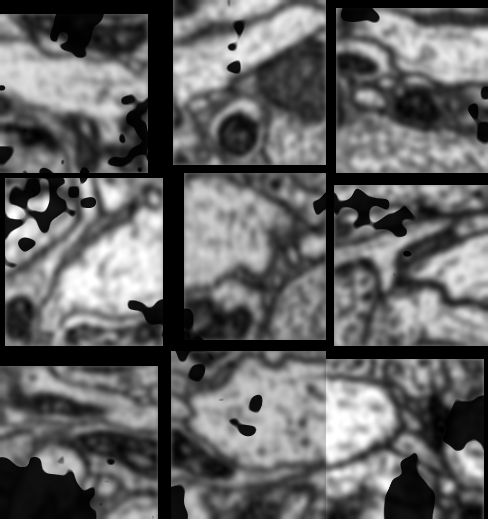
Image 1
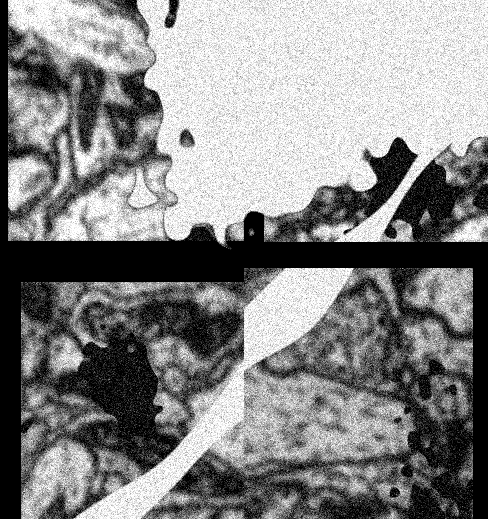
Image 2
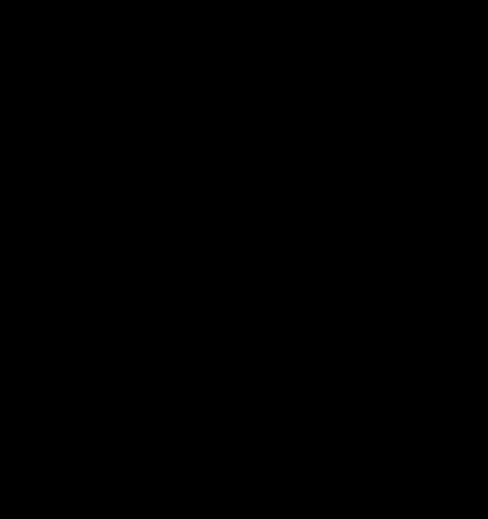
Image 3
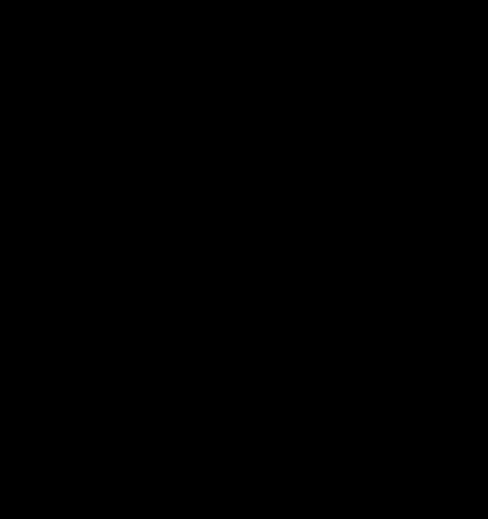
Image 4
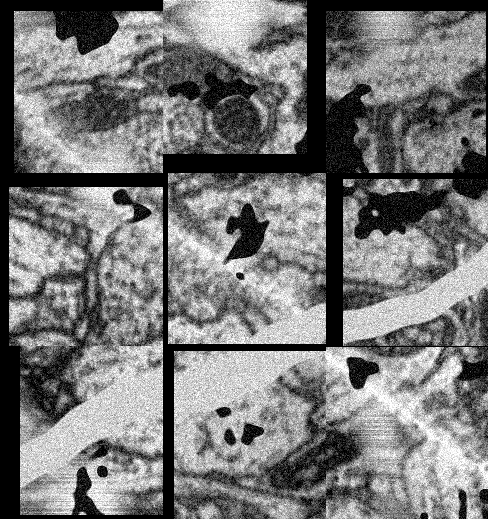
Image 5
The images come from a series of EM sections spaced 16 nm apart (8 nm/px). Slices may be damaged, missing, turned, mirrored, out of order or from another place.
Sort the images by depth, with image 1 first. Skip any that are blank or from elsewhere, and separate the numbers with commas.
1, 2, 5

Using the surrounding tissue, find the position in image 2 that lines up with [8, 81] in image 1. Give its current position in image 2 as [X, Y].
[23, 16]

